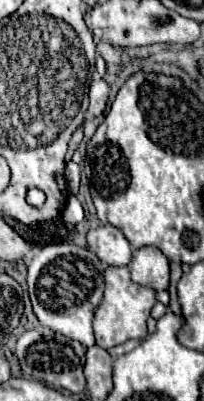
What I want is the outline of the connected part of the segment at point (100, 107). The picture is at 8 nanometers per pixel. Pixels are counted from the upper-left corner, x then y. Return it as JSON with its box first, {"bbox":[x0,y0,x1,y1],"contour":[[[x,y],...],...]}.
{"bbox":[88,77,110,117],"contour":[[[96,77],[90,83],[90,91],[88,91],[88,95],[90,95],[90,107],[88,107],[88,111],[94,117],[100,117],[104,113],[106,103],[108,103],[108,91],[110,91],[110,87],[108,87],[108,83],[102,77]]]}

